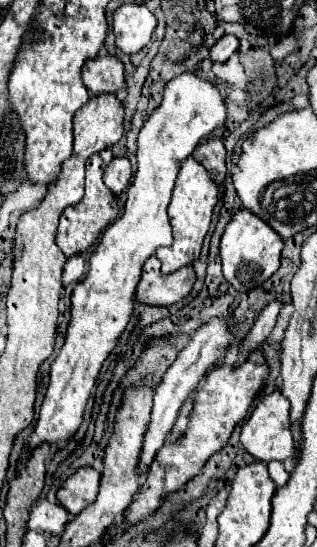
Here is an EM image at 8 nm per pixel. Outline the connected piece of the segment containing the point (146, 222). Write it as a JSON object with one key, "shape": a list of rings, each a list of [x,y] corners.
{"shape":[[[184,72],[168,82],[162,104],[146,120],[138,134],[138,170],[132,186],[128,188],[124,214],[106,228],[100,244],[90,256],[86,278],[78,282],[72,292],[72,318],[68,324],[66,342],[50,366],[50,384],[34,434],[28,438],[30,450],[42,446],[44,442],[60,450],[78,432],[88,396],[102,370],[102,364],[114,350],[120,334],[132,318],[142,266],[156,252],[156,248],[172,244],[172,228],[166,210],[172,198],[180,162],[194,152],[204,136],[224,122],[226,106],[218,84],[200,80],[192,72]]]}

